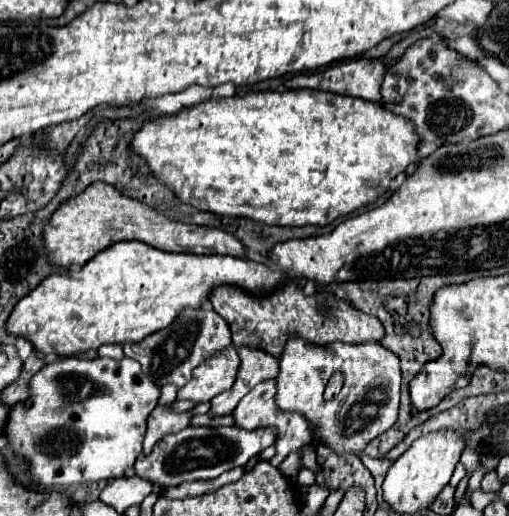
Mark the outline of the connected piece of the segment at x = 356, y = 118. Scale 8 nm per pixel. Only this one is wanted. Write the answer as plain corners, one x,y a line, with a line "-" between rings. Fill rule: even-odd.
288,90
288,92
248,92
242,96
232,96
232,98
210,98
202,104
196,104
192,108
184,108
176,116
162,116
156,120
148,120
140,132
134,134
132,148
148,162
152,172
168,184
168,188
186,204
192,204
198,210
208,210
214,214
222,216
244,216
254,222
262,222
268,226
326,226
334,222
336,218
342,218
366,204
376,202
384,192
390,190
390,182
406,172
406,168
414,162
418,162
418,142
420,136
414,130
414,124
406,120
404,116
392,114
390,110
384,110
384,106
360,100
360,98
350,98
350,96
340,96
340,94
330,94
330,92
320,92
320,90

